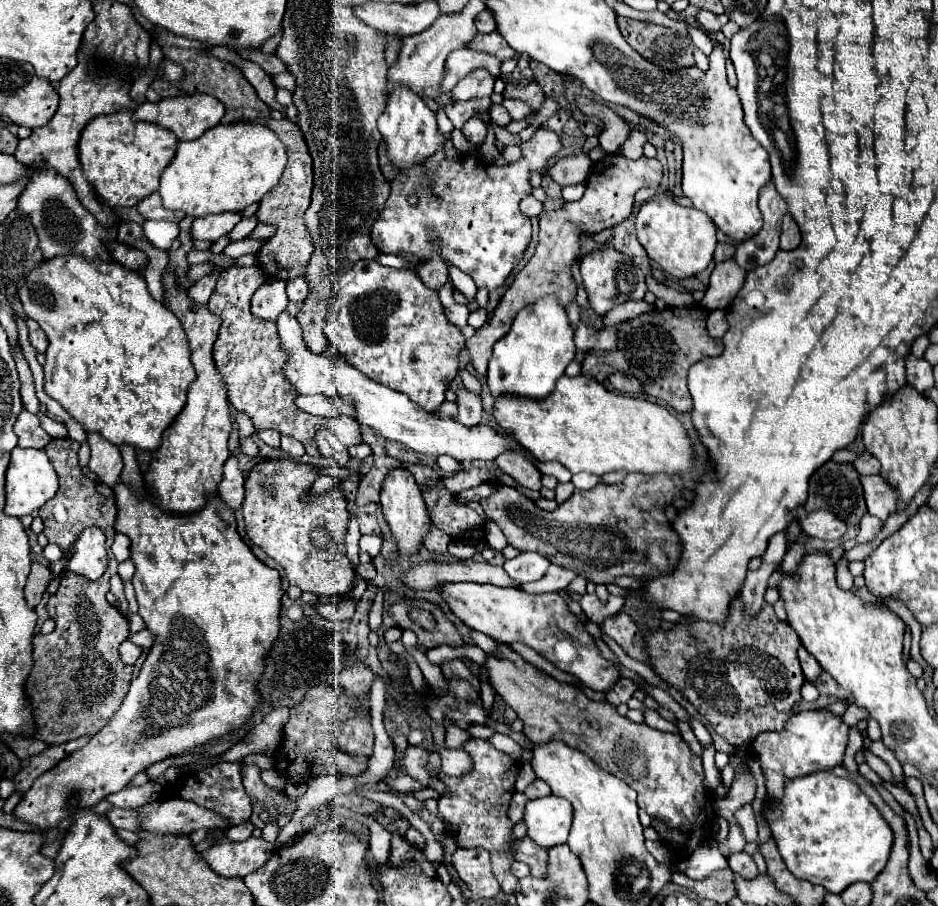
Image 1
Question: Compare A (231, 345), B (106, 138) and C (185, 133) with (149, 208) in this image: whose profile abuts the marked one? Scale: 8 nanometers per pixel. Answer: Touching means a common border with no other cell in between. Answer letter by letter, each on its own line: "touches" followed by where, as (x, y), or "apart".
A: apart
B: touches (146, 196)
C: apart

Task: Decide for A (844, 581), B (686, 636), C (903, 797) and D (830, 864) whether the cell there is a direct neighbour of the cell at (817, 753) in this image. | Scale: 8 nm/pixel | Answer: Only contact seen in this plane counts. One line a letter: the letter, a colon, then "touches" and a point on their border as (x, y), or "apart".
A: apart
B: touches (772, 730)
C: apart
D: touches (792, 778)

